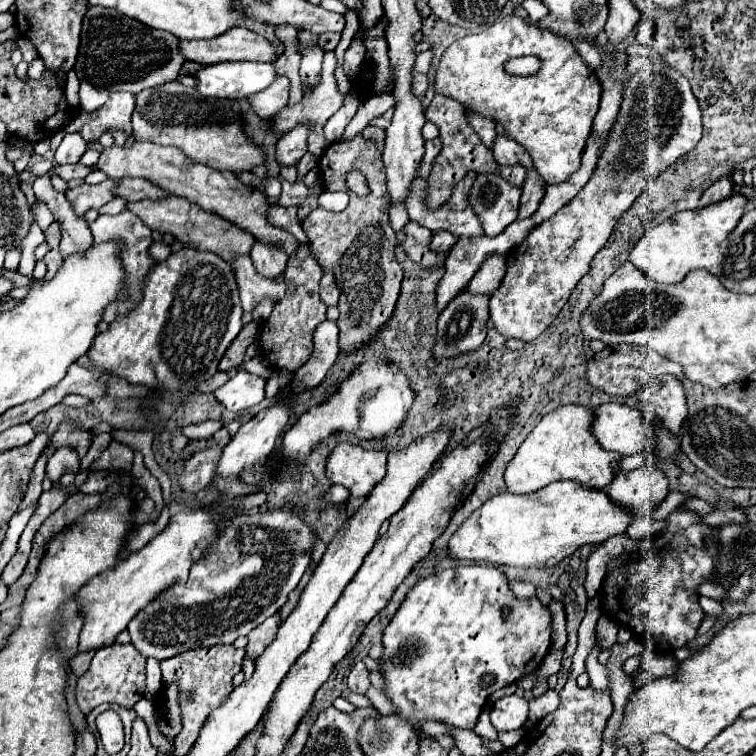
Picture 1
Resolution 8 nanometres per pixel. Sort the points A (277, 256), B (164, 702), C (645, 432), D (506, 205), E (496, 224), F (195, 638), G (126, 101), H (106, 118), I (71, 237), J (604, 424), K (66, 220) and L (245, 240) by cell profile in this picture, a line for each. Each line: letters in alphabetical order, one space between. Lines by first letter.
A
B
C J
D E
F
G H
I K
L

